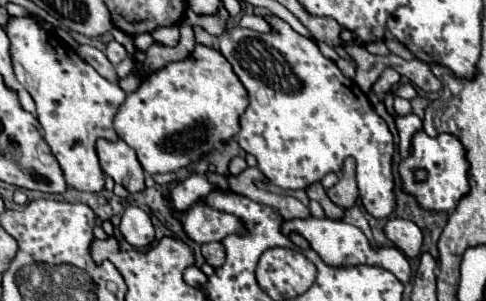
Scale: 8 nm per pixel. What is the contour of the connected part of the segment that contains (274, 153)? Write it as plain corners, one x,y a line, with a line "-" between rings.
270,16
272,24
270,34
258,34
254,30
236,26
224,32
220,40
220,52
230,62
234,74
240,78
242,86
248,90
248,108
238,118
240,130
234,136
236,142
258,160
260,172
276,186
300,190
308,188
314,182
320,182
328,172
340,172
346,156
352,156
358,166
358,188
360,198
368,214
374,218
386,218
396,206
394,198
394,176
392,176
392,154
394,154
394,138
386,126
386,122
374,112
368,98
356,92
356,82
346,78
338,66
324,58
318,46
310,40
294,32
284,20

